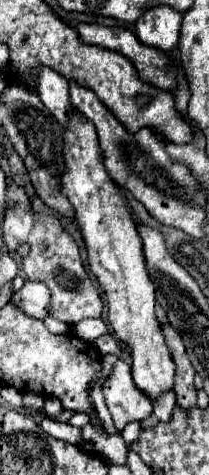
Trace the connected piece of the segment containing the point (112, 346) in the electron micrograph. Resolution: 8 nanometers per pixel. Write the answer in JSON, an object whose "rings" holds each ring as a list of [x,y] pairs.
{"rings":[[[103,334],[99,340],[95,340],[95,346],[101,354],[117,354],[117,356],[123,356],[123,350],[119,348],[117,340],[111,336],[111,334]]]}

